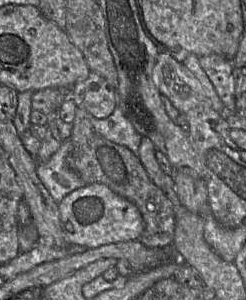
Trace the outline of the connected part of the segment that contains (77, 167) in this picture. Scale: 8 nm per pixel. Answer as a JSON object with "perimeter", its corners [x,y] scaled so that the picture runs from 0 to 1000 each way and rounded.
{"perimeter":[[[313,357],[285,453],[293,497],[272,523],[276,553],[354,613],[427,613],[561,693],[585,737],[585,767],[565,793],[581,817],[638,827],[695,823],[711,787],[703,683],[671,643],[618,607],[561,517],[512,487],[423,460],[382,433],[378,390],[350,363]]]}

